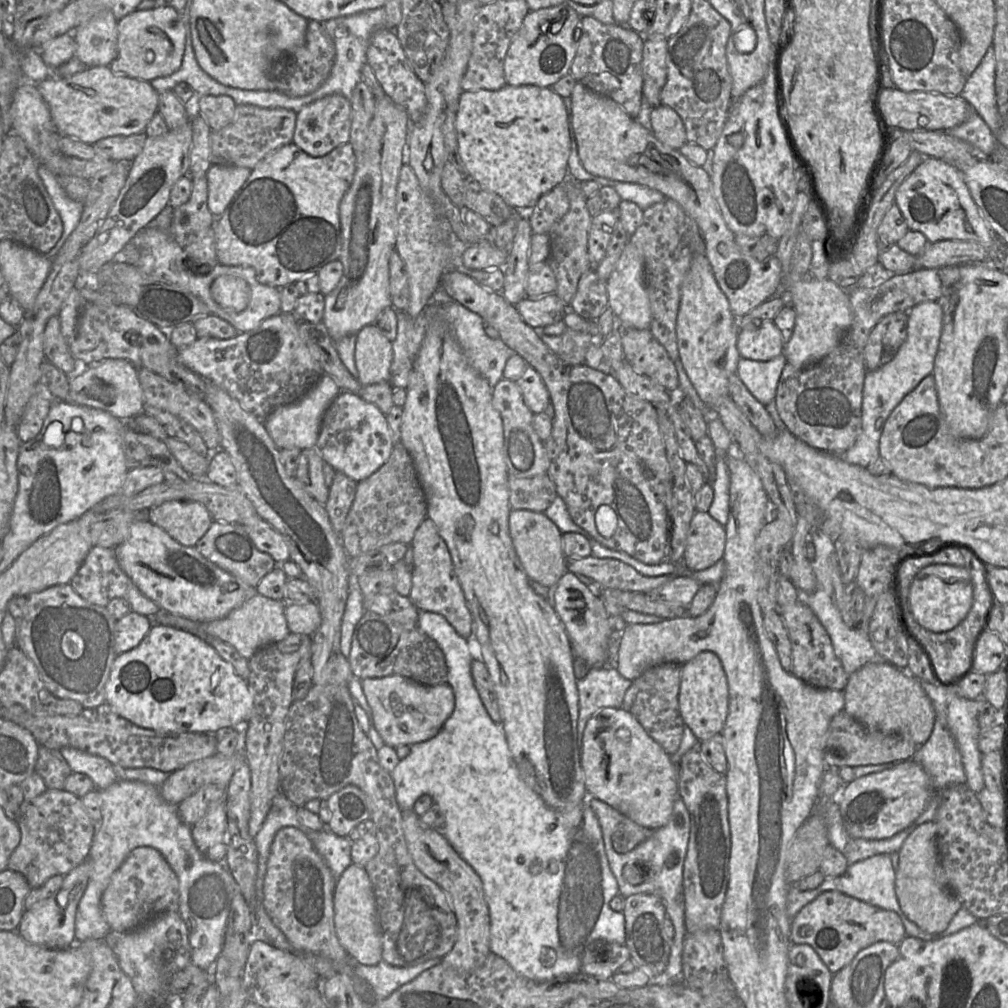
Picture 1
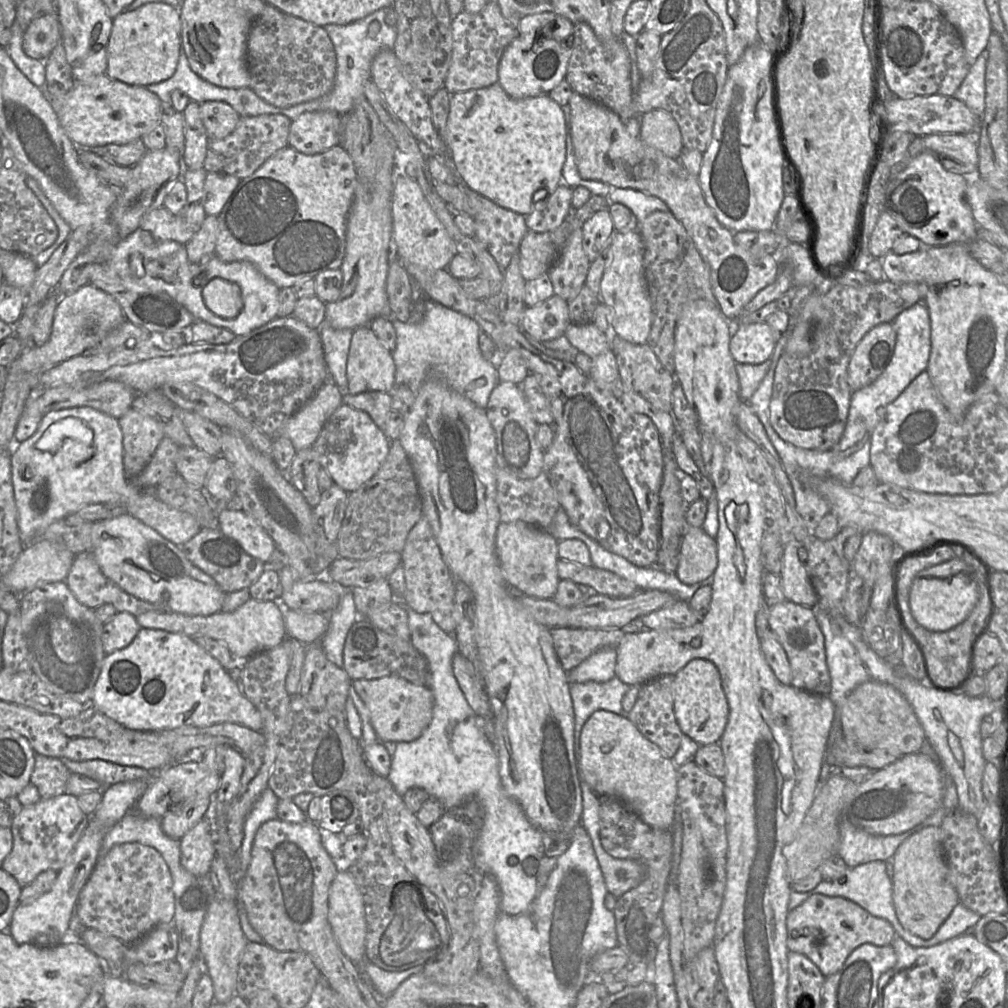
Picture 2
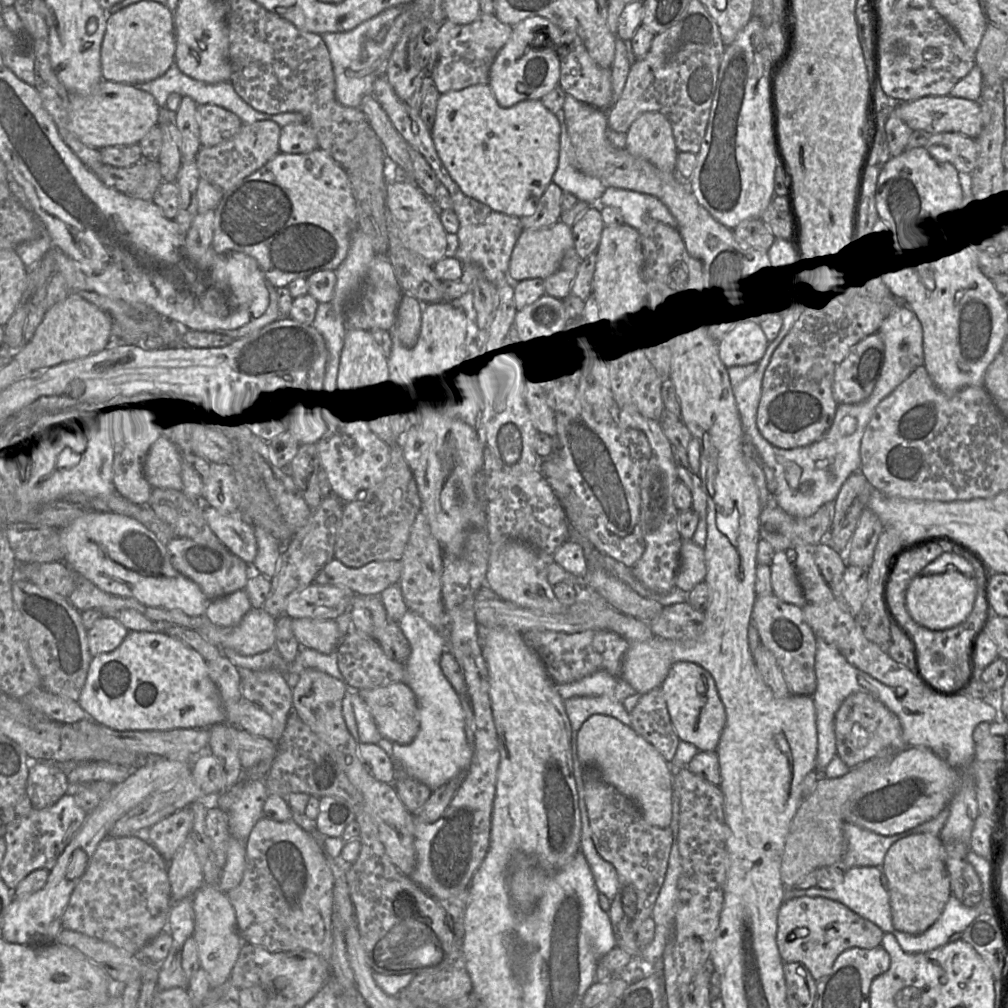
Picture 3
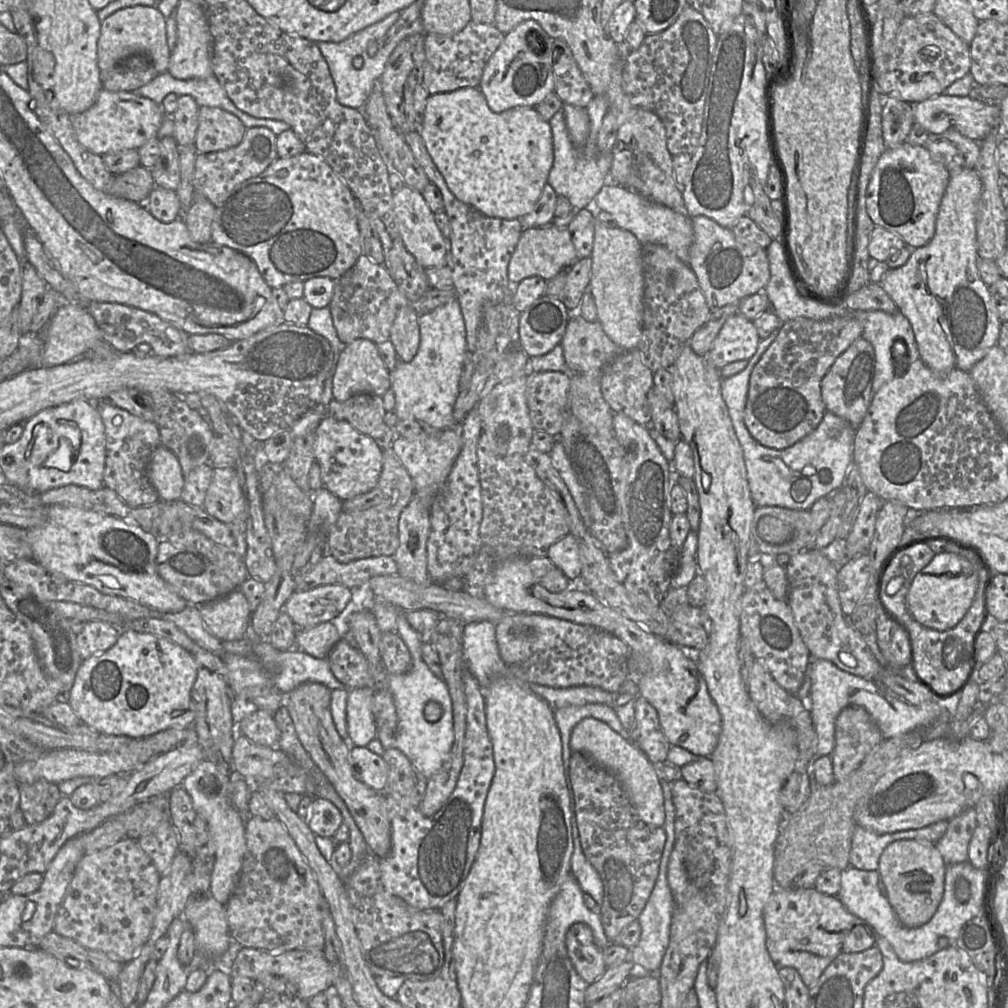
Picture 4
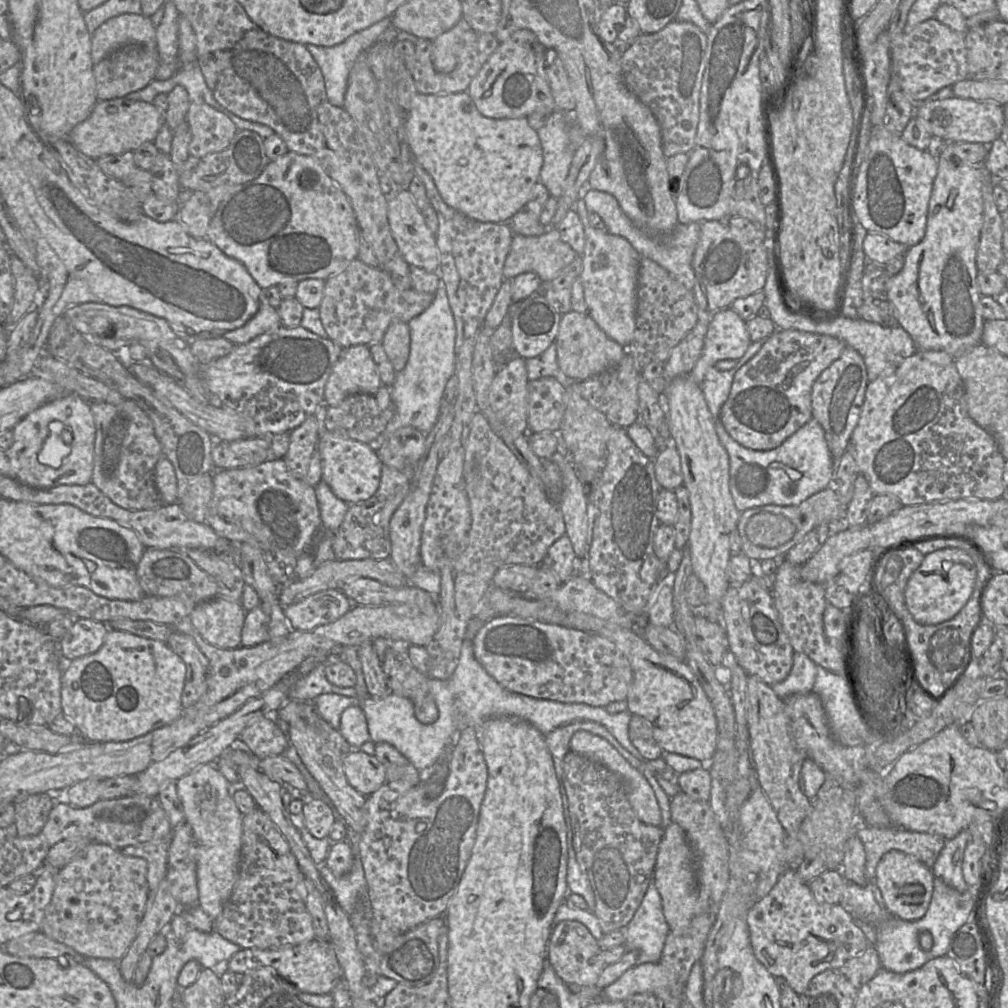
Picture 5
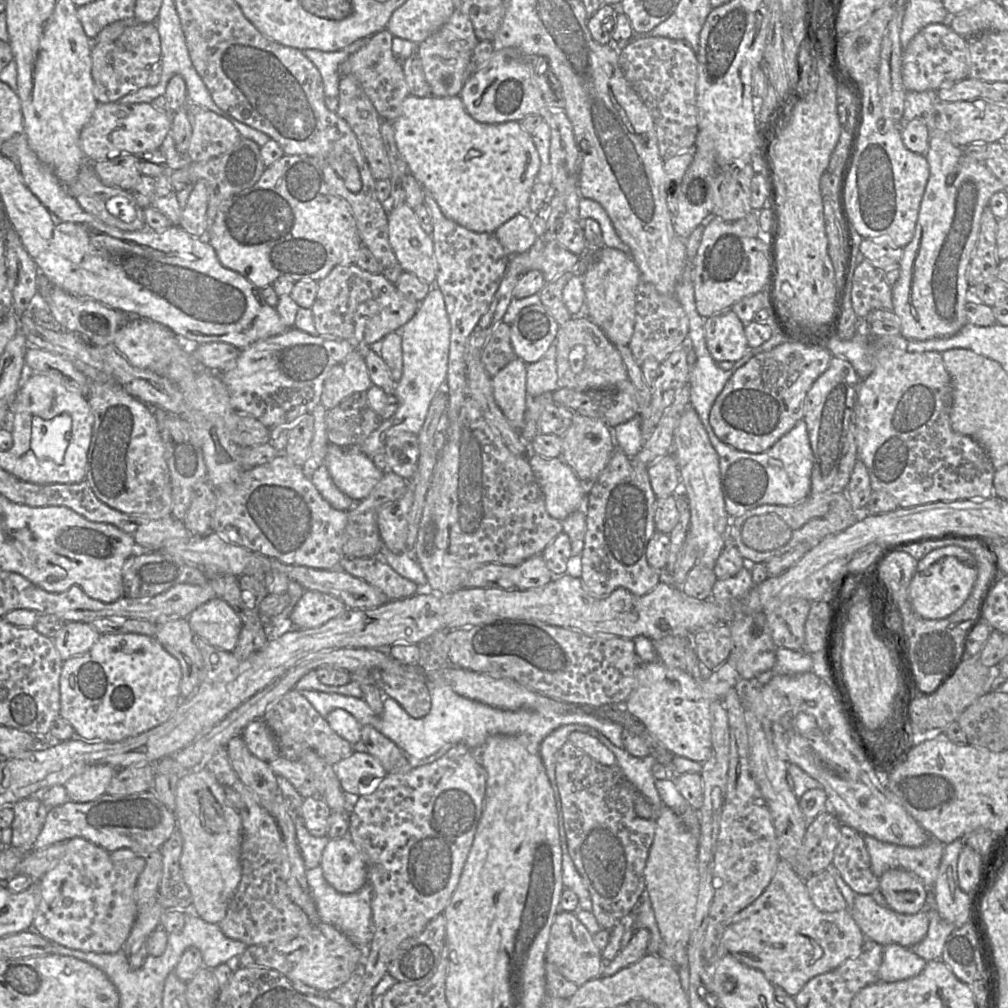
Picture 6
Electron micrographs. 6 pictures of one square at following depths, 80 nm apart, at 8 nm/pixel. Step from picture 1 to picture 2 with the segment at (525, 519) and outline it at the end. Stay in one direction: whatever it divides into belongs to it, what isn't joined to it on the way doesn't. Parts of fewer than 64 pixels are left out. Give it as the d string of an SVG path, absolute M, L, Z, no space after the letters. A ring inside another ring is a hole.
M523 521L500 523L496 532L496 552L510 588L535 598L553 599L560 580L557 570L558 543L549 531Z

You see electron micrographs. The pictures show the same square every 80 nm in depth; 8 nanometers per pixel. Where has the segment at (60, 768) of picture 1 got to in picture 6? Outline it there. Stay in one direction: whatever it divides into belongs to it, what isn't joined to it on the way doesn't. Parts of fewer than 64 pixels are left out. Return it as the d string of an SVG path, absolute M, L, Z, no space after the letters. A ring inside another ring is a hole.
M37 797L19 801L12 806L14 820L12 823L11 846L19 851L33 850L50 809Z

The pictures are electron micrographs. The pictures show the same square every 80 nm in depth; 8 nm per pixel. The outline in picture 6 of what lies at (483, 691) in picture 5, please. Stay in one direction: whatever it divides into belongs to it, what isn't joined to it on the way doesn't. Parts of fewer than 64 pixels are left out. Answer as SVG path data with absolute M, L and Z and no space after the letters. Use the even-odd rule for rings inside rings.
M429 685L431 710L423 718L413 718L394 699L384 695L383 713L376 715L364 699L336 693L303 690L300 693L308 699L318 713L326 718L335 709L344 709L353 715L362 725L370 725L396 744L405 755L412 759L422 760L436 754L445 745L464 744L478 752L493 735L519 737L530 752L539 752L541 742L556 729L566 725L583 725L594 728L611 741L623 748L622 725L598 718L585 712L557 714L552 712L507 711L497 709L454 692L450 687Z

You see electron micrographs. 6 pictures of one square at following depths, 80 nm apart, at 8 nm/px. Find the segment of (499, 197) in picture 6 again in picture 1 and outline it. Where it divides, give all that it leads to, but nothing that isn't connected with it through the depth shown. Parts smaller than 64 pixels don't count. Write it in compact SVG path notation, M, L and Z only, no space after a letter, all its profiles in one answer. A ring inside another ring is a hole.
M505 85L499 90L463 91L458 102L455 129L461 160L482 189L499 195L507 205L528 212L539 198L568 179L571 140L563 98L552 88Z

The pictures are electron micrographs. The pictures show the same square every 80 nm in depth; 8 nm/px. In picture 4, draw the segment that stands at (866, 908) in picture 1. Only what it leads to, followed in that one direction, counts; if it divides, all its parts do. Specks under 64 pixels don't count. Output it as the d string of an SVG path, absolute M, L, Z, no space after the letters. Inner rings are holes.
M776 887L764 907L763 921L766 949L773 963L778 969L794 968L808 988L815 985L822 972L838 955L867 950L875 946L878 937L866 922L851 914L836 896L819 893L814 888Z

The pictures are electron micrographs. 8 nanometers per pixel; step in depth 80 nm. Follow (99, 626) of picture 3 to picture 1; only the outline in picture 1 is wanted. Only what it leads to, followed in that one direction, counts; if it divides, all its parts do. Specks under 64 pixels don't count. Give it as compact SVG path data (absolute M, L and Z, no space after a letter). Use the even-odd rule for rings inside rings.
M129 612L117 620L115 625L115 644L117 654L138 646L154 625L153 618Z

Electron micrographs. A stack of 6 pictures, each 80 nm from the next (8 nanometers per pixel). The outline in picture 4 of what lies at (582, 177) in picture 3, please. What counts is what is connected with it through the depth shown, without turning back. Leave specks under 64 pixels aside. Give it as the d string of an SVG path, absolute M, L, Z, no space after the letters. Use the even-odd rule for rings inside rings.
M561 109L548 122L553 140L553 165L547 178L547 184L554 189L558 197L567 198L573 208L585 209L605 185L604 174L611 167L612 155L610 152L586 155L583 154L582 149L576 148L569 138L564 112Z

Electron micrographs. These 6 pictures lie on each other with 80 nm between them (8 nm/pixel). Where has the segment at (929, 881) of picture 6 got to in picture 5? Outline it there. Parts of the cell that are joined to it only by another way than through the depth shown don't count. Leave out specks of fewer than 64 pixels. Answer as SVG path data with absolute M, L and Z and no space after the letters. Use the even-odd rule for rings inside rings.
M862 826L856 831L856 836L865 850L865 871L870 881L874 881L877 865L887 852L891 850L904 852L932 868L946 843L940 835L897 827Z

